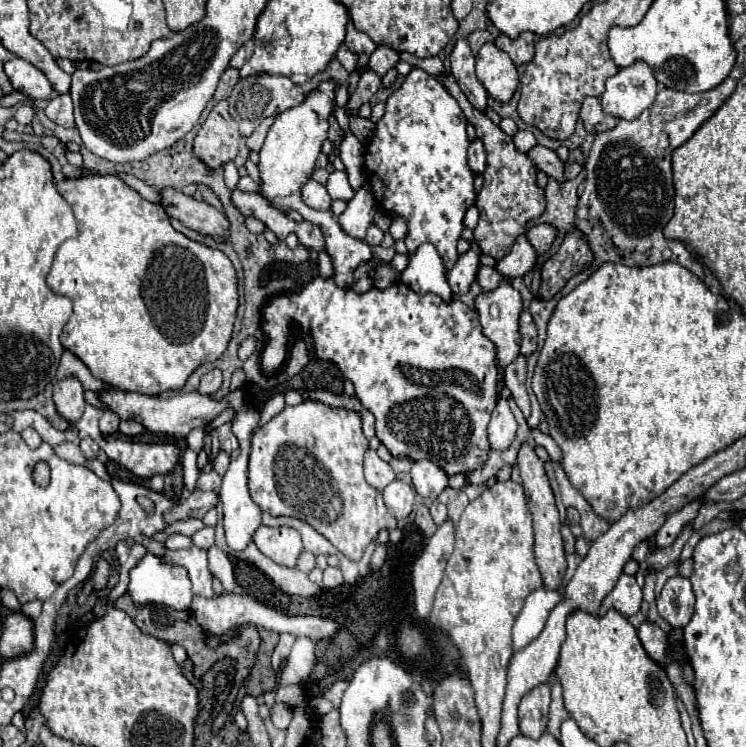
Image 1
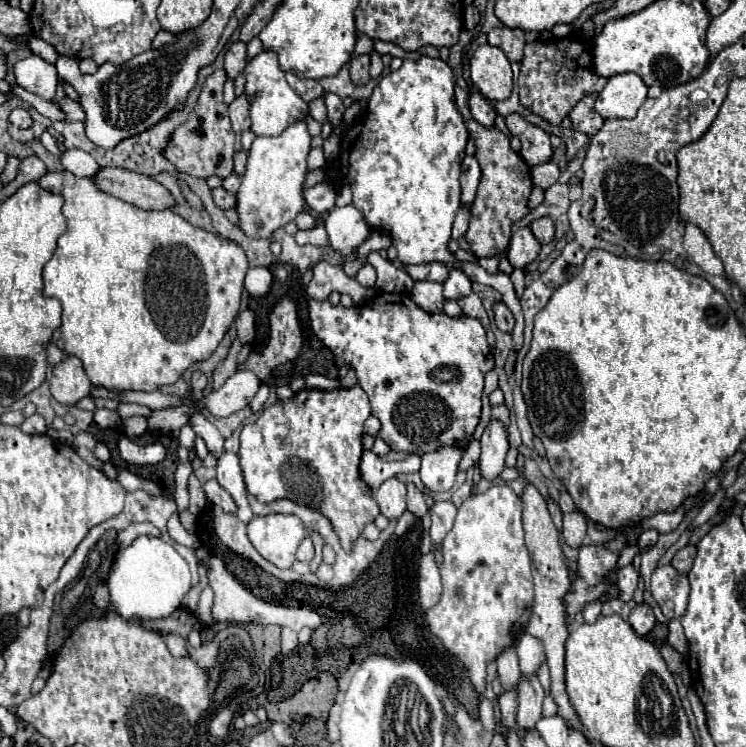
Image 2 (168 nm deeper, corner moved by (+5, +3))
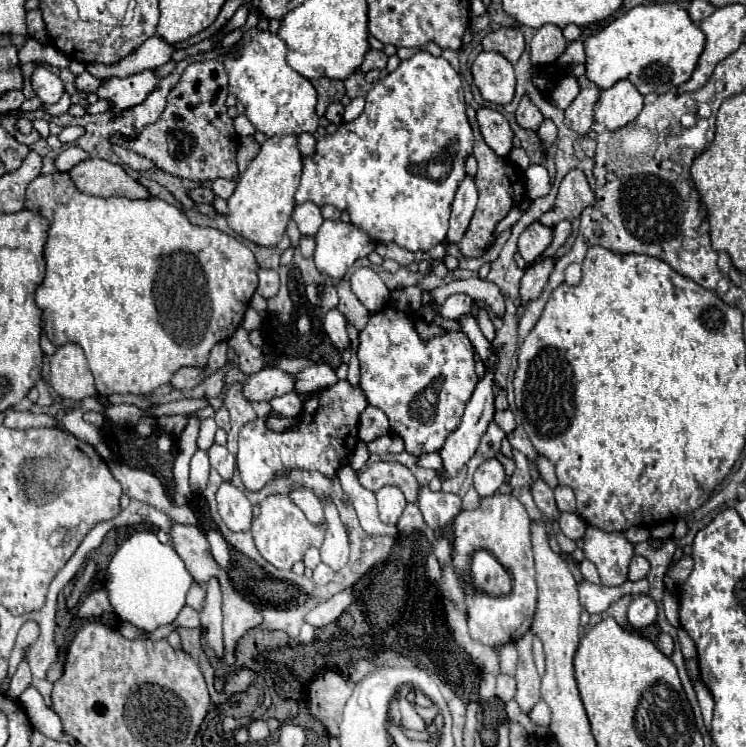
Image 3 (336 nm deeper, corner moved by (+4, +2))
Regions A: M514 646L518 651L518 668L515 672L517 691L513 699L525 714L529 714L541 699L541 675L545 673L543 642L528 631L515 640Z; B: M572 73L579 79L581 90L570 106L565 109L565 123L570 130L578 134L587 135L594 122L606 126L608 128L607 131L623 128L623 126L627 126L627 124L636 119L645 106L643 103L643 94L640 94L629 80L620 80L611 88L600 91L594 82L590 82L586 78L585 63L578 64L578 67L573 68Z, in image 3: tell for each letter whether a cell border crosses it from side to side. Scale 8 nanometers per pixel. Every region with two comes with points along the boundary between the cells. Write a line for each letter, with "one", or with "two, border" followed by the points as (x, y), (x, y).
A: two, border (535, 636), (532, 639), (532, 657), (536, 671), (540, 675)
B: two, border (600, 91), (592, 106), (592, 114), (595, 121)

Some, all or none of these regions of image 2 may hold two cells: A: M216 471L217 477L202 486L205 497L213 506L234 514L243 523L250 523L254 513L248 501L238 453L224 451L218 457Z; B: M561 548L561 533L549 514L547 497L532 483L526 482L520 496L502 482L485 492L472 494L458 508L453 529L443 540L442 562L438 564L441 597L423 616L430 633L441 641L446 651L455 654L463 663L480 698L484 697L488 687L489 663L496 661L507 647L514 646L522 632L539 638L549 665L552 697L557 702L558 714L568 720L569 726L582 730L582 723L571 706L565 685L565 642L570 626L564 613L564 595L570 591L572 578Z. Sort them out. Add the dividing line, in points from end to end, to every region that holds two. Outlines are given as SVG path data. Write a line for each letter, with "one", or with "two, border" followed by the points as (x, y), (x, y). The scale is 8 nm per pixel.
A: two, border (216, 478), (218, 484), (232, 498), (233, 504), (236, 507), (234, 513)
B: two, border (520, 495), (523, 539), (529, 553), (533, 585), (530, 615), (524, 631)

